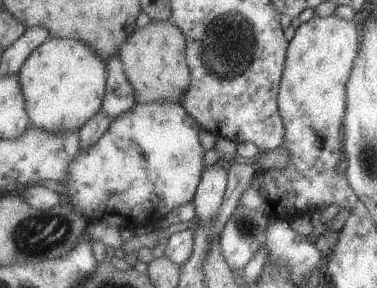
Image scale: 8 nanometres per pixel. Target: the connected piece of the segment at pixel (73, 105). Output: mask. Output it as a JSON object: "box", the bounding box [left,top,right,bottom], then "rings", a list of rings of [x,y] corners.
{"box":[20,37,109,132],"rings":[[[53,37],[31,55],[20,75],[33,125],[66,132],[79,130],[102,109],[109,67],[91,44],[75,38]]]}

